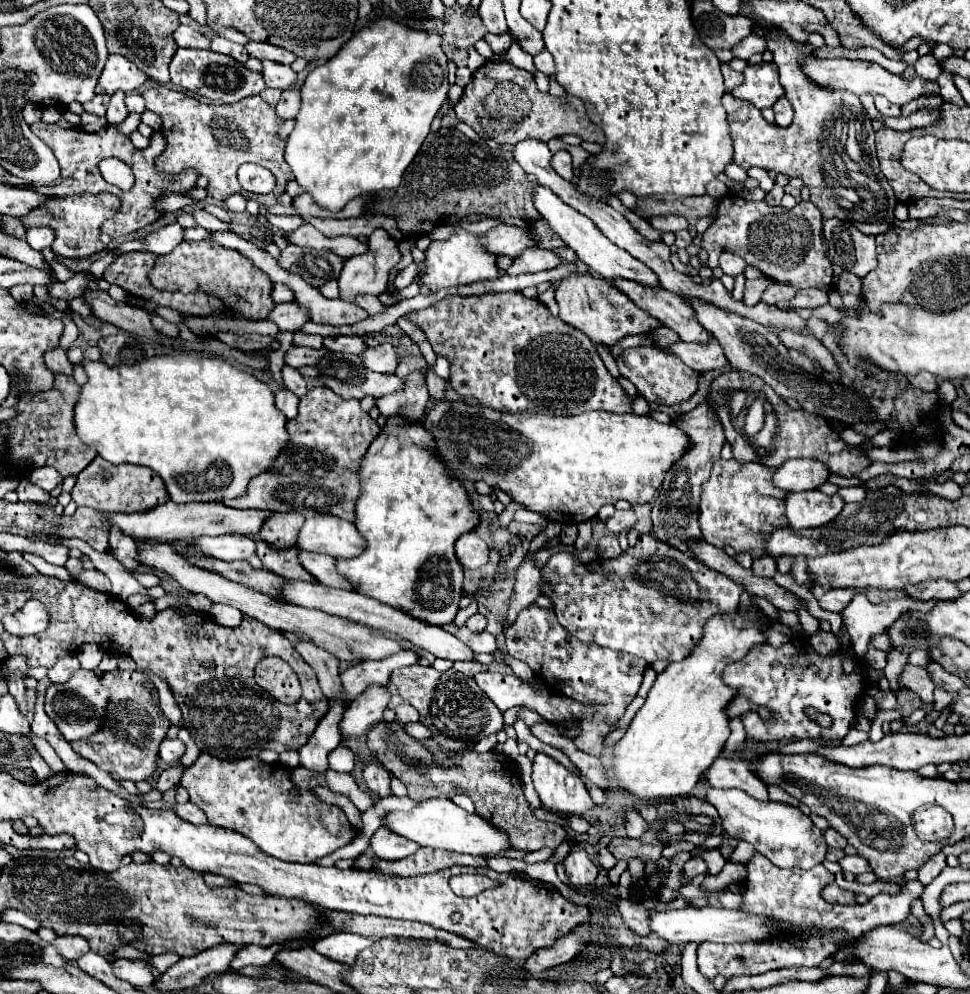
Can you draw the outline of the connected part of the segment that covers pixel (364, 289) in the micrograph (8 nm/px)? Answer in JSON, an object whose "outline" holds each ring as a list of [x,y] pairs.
{"outline":[[[375,230],[369,236],[369,252],[363,256],[353,256],[345,262],[341,276],[339,276],[339,298],[345,302],[355,302],[357,296],[363,294],[383,294],[387,290],[387,280],[389,280],[389,272],[391,268],[399,262],[401,254],[397,252],[397,242],[393,238],[389,238],[389,234],[385,230]]]}

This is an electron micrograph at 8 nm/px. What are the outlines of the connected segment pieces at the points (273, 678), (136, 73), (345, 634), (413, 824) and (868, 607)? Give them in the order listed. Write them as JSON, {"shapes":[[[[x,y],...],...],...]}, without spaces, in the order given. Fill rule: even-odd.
{"shapes":[[[[263,658],[257,666],[255,678],[263,690],[279,702],[295,704],[301,698],[301,686],[295,672],[281,658]]],[[[115,54],[115,56],[109,56],[107,66],[105,66],[105,70],[97,82],[95,94],[105,94],[105,92],[113,94],[117,90],[133,92],[139,86],[143,86],[147,80],[149,80],[147,74],[143,74],[133,62]]],[[[139,542],[137,544],[137,560],[141,566],[147,566],[151,570],[157,572],[165,572],[171,578],[175,578],[187,592],[201,592],[205,594],[211,602],[221,602],[221,604],[229,604],[235,606],[237,610],[241,610],[243,614],[265,622],[267,626],[275,628],[275,630],[285,630],[285,632],[293,632],[293,634],[301,634],[305,638],[309,638],[311,642],[315,642],[317,646],[333,652],[339,660],[375,660],[375,658],[385,658],[387,654],[395,654],[395,650],[399,650],[401,646],[385,636],[379,634],[371,634],[367,626],[363,624],[355,624],[351,620],[321,612],[321,610],[313,610],[313,608],[305,608],[305,606],[295,606],[295,604],[287,604],[287,602],[279,602],[267,594],[261,594],[249,586],[243,586],[239,582],[231,582],[225,576],[199,568],[195,564],[191,564],[183,554],[175,552],[169,544],[155,544],[151,546],[149,542]]],[[[429,798],[429,800],[417,802],[417,806],[409,812],[387,812],[385,826],[391,832],[417,842],[419,846],[443,848],[443,850],[453,850],[461,854],[495,856],[501,850],[511,848],[509,838],[501,830],[497,830],[495,826],[491,826],[487,820],[483,820],[477,814],[467,814],[465,810],[461,810],[451,800],[445,800],[445,798]]],[[[857,594],[849,606],[841,612],[843,624],[847,628],[847,634],[853,640],[853,650],[859,658],[865,658],[867,644],[873,634],[885,632],[891,620],[895,620],[905,610],[931,610],[935,602],[923,602],[923,600],[891,600],[881,604],[871,604],[865,594]]]]}

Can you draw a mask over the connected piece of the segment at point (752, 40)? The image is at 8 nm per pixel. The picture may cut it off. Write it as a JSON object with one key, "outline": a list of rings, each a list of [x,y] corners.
{"outline":[[[749,34],[747,38],[743,38],[737,46],[731,48],[731,54],[735,58],[743,58],[743,60],[749,60],[755,52],[763,52],[765,50],[765,38],[761,36],[755,36],[755,34]]]}

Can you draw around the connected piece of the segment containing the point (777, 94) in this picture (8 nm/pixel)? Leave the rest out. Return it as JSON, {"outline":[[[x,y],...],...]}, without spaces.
{"outline":[[[761,62],[747,66],[743,70],[743,84],[731,90],[735,98],[743,98],[757,108],[771,108],[781,96],[785,96],[783,86],[779,84],[779,74],[773,62]]]}

